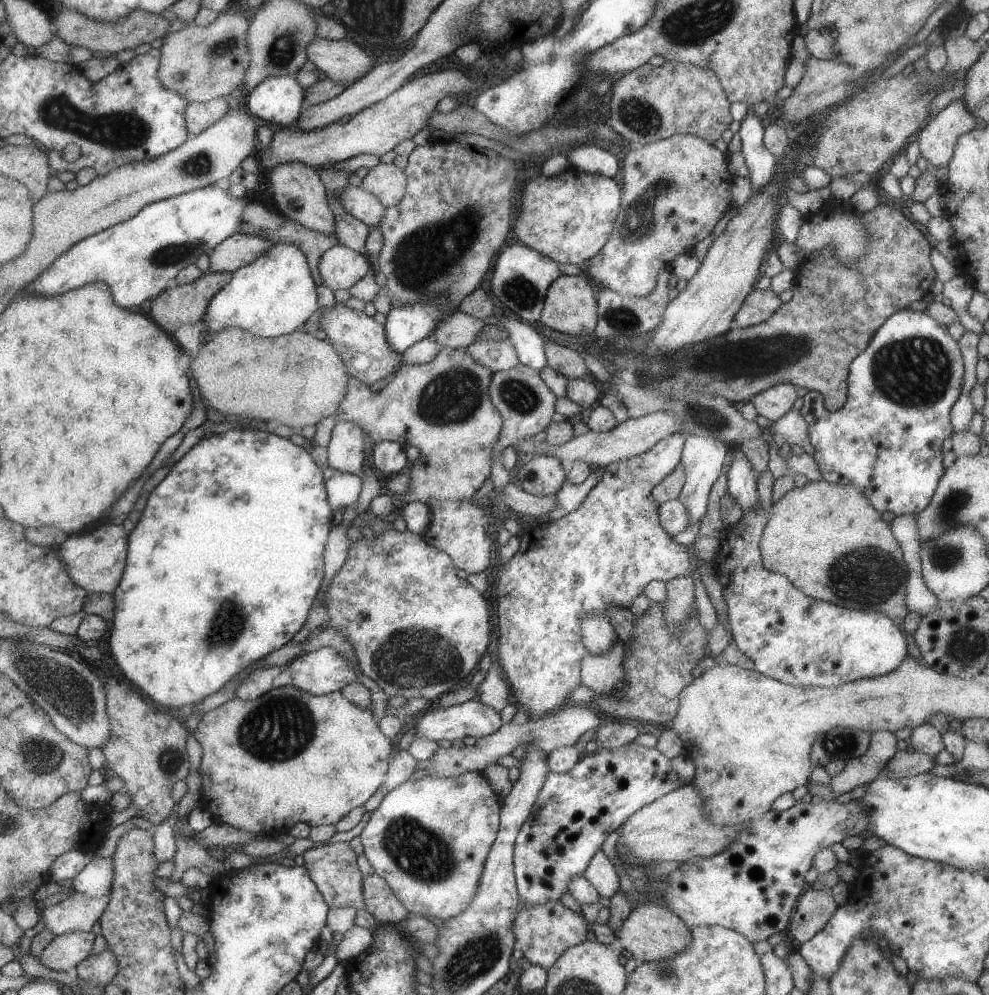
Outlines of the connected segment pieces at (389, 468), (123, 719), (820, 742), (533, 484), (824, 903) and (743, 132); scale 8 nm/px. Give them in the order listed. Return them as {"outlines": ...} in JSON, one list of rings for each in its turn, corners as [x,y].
{"outlines":[[[[384,440],[374,444],[371,462],[377,474],[392,475],[409,468],[406,447],[398,441]]],[[[118,678],[110,680],[108,690],[110,690],[109,713],[112,720],[113,742],[108,744],[104,750],[107,758],[106,766],[124,781],[123,792],[130,795],[132,801],[130,806],[136,808],[139,817],[144,818],[150,824],[150,832],[153,833],[166,818],[172,816],[174,806],[176,806],[172,797],[174,784],[183,780],[190,769],[188,754],[186,754],[186,740],[188,740],[186,730],[180,722],[176,722],[168,714],[158,712],[158,710],[150,710],[152,704],[148,704],[146,699],[140,698],[138,694],[132,694],[134,690],[128,688],[124,682],[120,682]]],[[[833,727],[821,733],[812,748],[812,763],[824,767],[831,760],[863,756],[870,747],[871,733],[848,727]]],[[[536,455],[526,462],[518,470],[516,478],[522,483],[524,491],[544,497],[555,496],[567,479],[562,462],[547,455]]],[[[810,889],[800,898],[799,907],[792,916],[790,936],[798,942],[810,941],[834,915],[839,906],[834,901],[831,890]]],[[[748,114],[741,122],[739,134],[742,152],[749,169],[752,193],[760,193],[775,179],[777,174],[776,158],[766,149],[763,142],[765,129],[754,114]]]]}

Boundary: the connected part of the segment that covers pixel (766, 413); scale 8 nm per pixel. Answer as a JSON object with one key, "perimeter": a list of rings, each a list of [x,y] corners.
{"perimeter":[[[779,383],[756,394],[750,402],[756,407],[758,415],[774,423],[792,410],[796,394],[798,392],[791,383]]]}

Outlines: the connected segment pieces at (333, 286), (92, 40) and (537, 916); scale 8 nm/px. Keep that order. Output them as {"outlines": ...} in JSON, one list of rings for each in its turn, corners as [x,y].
{"outlines":[[[[337,243],[322,254],[319,270],[323,284],[334,292],[359,283],[370,272],[370,264],[364,253]]],[[[65,7],[56,17],[55,26],[58,36],[68,42],[70,46],[75,45],[92,51],[118,54],[123,49],[140,48],[140,45],[145,43],[156,45],[156,38],[158,36],[164,38],[164,32],[168,30],[170,22],[158,14],[148,13],[141,9],[131,11],[118,21],[100,21]]],[[[561,901],[546,905],[523,904],[523,910],[517,915],[513,928],[515,949],[521,950],[531,965],[548,969],[568,948],[587,941],[588,924],[581,916],[566,908]]]]}

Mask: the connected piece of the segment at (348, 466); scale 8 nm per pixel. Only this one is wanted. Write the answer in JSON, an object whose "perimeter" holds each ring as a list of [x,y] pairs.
{"perimeter":[[[340,420],[328,444],[329,466],[344,473],[360,475],[363,464],[365,431],[355,421]]]}

